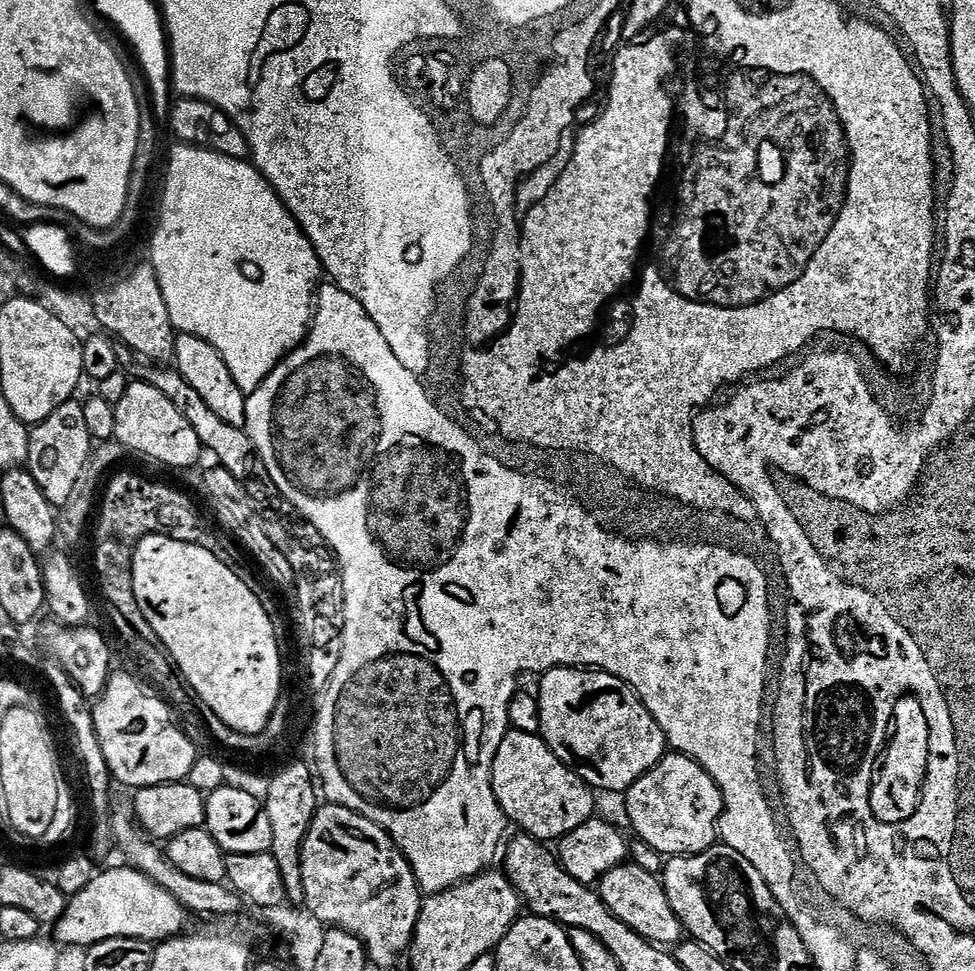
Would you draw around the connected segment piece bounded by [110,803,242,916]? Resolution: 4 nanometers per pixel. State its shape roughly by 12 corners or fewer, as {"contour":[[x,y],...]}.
{"contour":[[131,803],[111,809],[112,836],[131,867],[170,890],[189,913],[232,916],[227,883],[182,874],[136,823]]}

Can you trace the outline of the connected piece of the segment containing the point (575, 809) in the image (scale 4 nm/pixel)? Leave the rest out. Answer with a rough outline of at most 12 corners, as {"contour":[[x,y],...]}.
{"contour":[[510,730],[494,794],[545,842],[593,819],[597,793],[546,746]]}

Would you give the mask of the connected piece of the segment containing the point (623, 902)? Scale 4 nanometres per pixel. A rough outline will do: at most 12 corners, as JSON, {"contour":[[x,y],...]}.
{"contour":[[625,862],[598,881],[614,914],[650,943],[685,928],[663,879]]}

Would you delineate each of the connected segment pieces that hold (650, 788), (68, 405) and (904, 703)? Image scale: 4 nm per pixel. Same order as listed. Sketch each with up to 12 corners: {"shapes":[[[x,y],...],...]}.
{"shapes":[[[665,754],[623,797],[666,858],[718,844],[724,799],[694,758]],[[83,403],[31,429],[26,470],[70,502],[93,447]],[[911,696],[894,706],[872,783],[877,820],[919,816],[928,719]]]}

